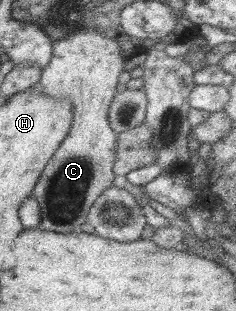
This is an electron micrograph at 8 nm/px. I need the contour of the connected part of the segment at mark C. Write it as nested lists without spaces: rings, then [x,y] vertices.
[[[76,29],[69,36],[52,43],[52,55],[47,65],[42,69],[37,84],[43,95],[60,100],[67,98],[71,102],[72,120],[70,130],[65,139],[57,147],[52,157],[47,161],[37,183],[32,189],[32,196],[37,200],[41,212],[39,229],[56,231],[57,233],[81,232],[79,225],[86,221],[86,215],[91,204],[101,195],[103,190],[113,183],[112,172],[115,151],[117,151],[117,136],[108,124],[107,112],[116,95],[119,73],[124,71],[122,63],[125,61],[119,53],[119,45],[107,37],[103,37],[97,29]]]

